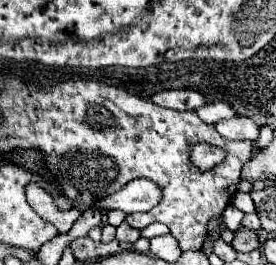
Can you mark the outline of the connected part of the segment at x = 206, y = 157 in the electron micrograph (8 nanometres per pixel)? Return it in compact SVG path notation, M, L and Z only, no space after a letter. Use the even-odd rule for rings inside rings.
M205 144L191 146L191 162L201 170L209 170L217 166L223 160L223 156L225 154L221 150L215 150L215 146L205 146Z

